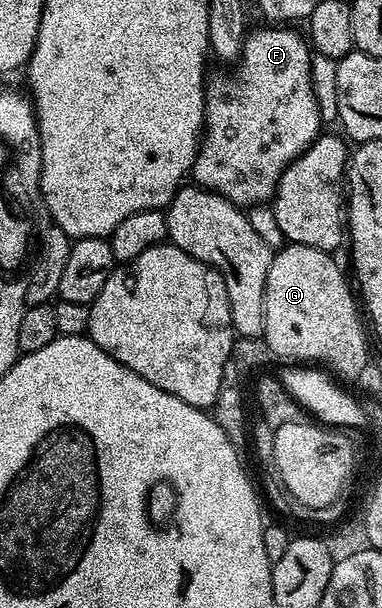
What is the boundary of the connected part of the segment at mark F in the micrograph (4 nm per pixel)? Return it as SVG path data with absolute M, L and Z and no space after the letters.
M267 26L263 31L250 30L246 34L234 75L226 79L217 75L208 80L205 88L205 125L191 170L191 179L196 186L205 187L242 209L265 205L272 200L277 193L279 177L287 165L308 149L323 127L313 92L310 44L293 31L283 31L279 28L282 26Z

